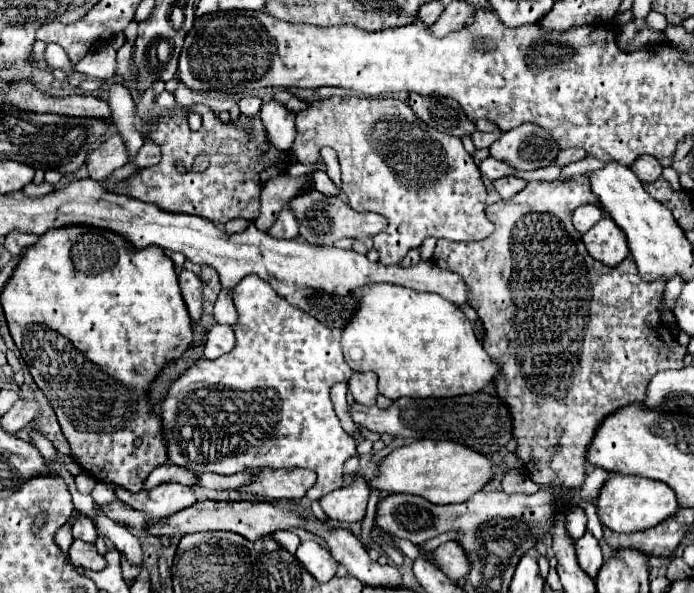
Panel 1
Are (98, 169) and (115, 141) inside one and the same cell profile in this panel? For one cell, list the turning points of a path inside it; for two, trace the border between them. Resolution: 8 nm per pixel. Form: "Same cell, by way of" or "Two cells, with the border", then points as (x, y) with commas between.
Same cell, by way of (114, 158)

